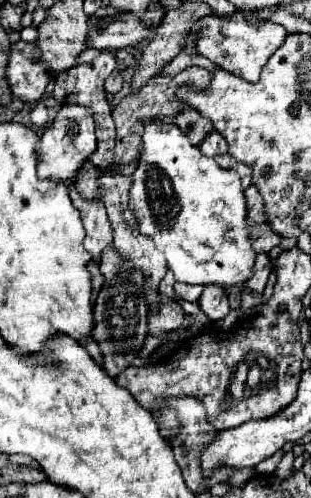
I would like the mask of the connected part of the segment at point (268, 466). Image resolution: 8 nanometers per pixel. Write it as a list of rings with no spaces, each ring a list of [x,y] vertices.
[[[279,450],[277,454],[273,454],[273,458],[267,458],[265,462],[261,462],[255,470],[257,472],[265,472],[265,474],[271,474],[275,468],[277,468],[277,464],[281,462],[281,458],[283,458],[283,450]]]

